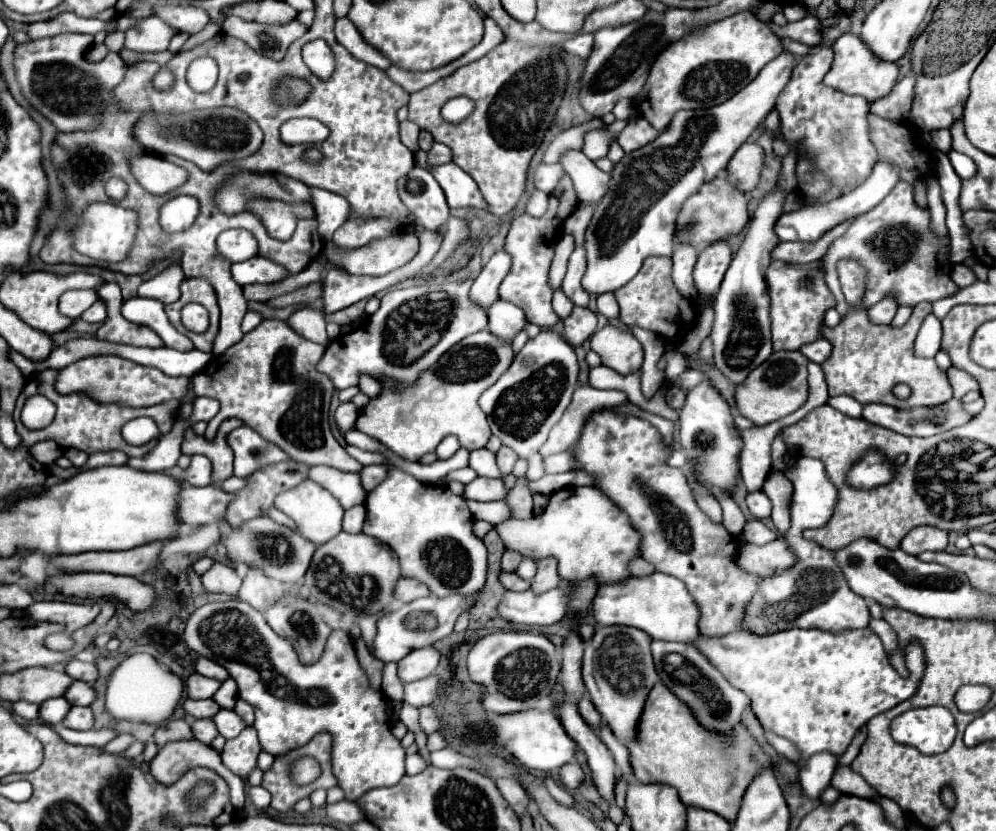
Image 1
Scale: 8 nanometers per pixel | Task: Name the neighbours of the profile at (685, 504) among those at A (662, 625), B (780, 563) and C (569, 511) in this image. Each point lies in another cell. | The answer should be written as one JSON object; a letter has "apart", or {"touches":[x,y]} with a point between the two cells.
{"A":{"touches":[689,592]},"B":{"touches":[743,567]},"C":{"touches":[625,514]}}

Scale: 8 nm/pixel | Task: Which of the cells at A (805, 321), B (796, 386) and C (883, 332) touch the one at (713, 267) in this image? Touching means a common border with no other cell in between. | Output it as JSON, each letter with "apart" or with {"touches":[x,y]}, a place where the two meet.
{"A":"apart","B":"apart","C":"apart"}

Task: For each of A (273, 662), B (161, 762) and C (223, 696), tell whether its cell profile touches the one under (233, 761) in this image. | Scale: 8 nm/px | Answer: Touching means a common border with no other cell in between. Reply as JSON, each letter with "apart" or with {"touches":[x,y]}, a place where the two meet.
{"A":{"touches":[257,737]},"B":{"touches":[229,769]},"C":"apart"}

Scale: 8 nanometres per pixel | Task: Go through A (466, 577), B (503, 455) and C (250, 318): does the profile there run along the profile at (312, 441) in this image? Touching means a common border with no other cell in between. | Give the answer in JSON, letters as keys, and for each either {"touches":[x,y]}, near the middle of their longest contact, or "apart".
{"A":{"touches":[352,457]},"B":"apart","C":{"touches":[255,327]}}

